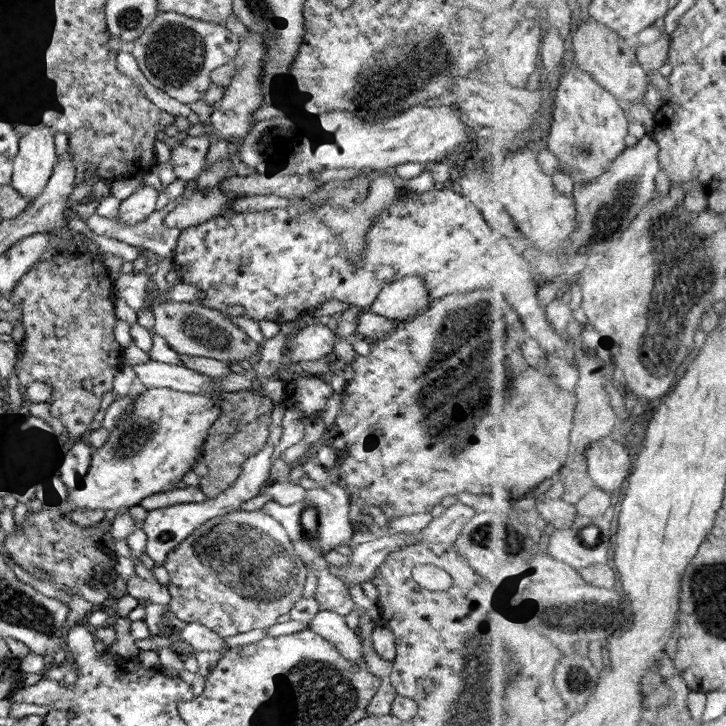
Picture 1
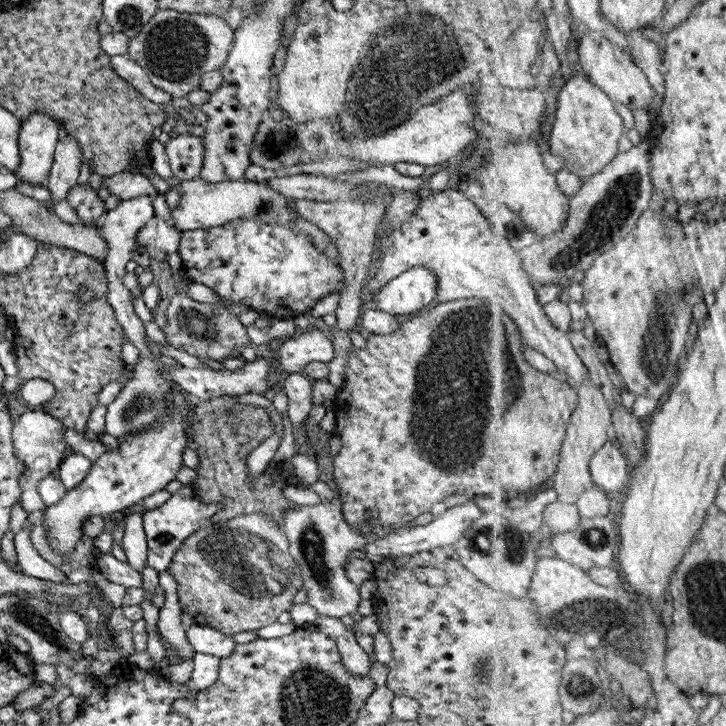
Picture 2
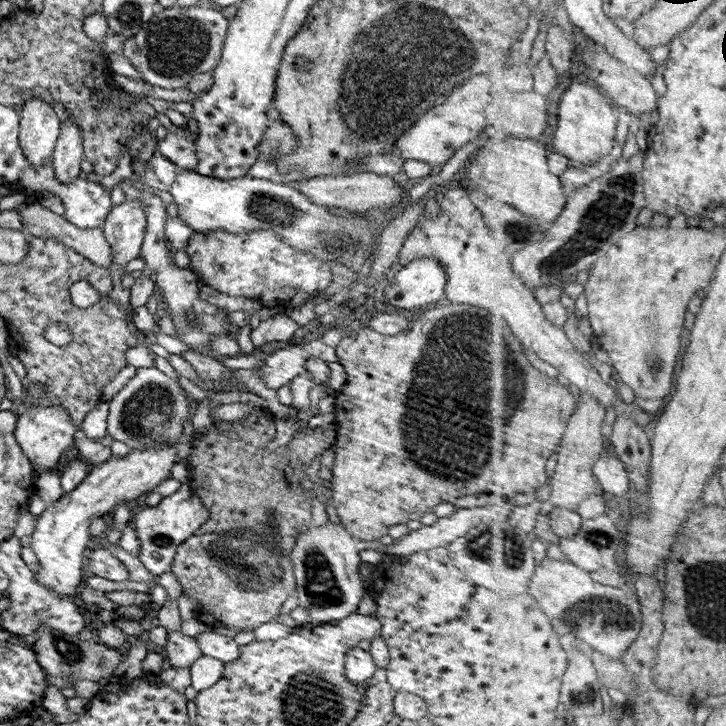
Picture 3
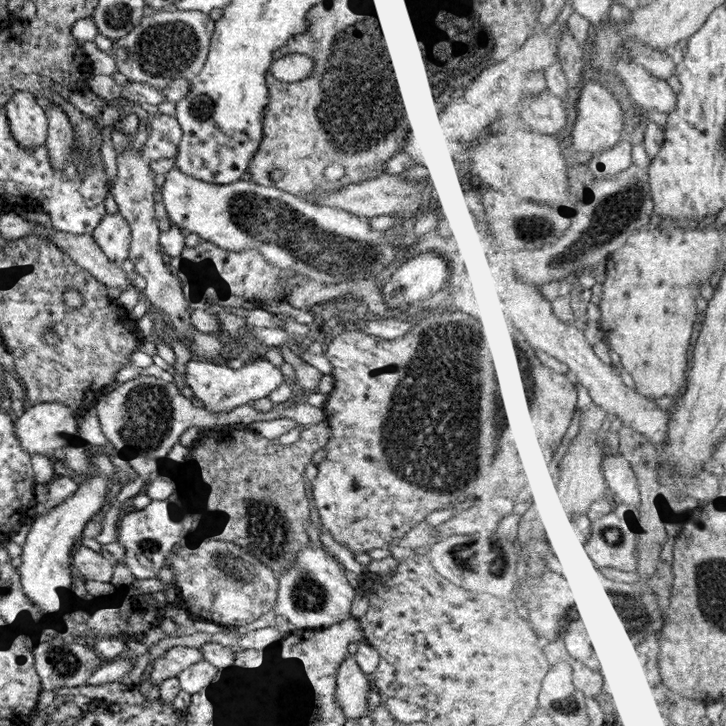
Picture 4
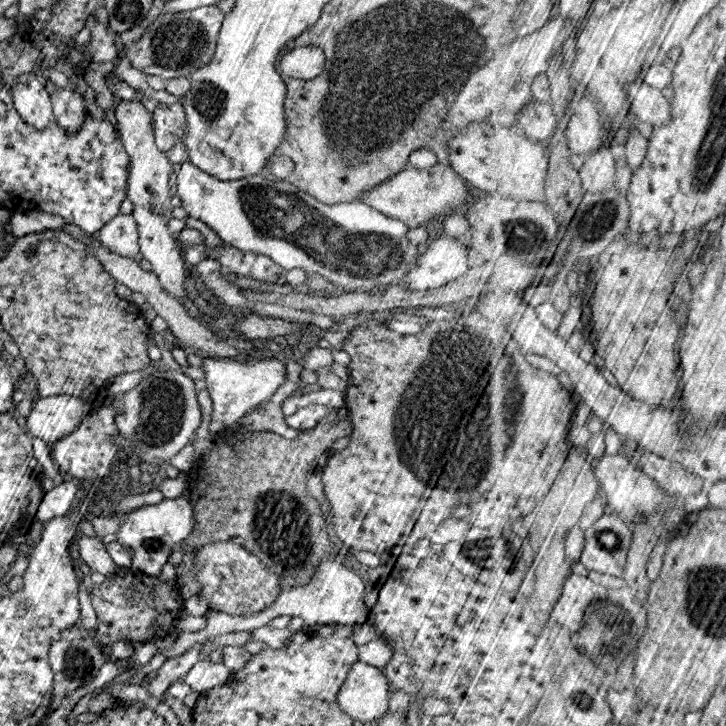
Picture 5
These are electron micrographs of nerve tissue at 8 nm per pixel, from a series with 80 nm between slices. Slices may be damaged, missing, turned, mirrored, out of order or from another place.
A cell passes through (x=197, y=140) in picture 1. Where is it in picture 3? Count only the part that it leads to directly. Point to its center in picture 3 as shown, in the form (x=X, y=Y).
(x=178, y=146)

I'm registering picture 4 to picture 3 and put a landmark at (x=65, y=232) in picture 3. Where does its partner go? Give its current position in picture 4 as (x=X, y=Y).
(x=55, y=236)

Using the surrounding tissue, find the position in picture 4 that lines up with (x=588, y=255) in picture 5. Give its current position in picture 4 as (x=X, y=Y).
(x=604, y=249)

